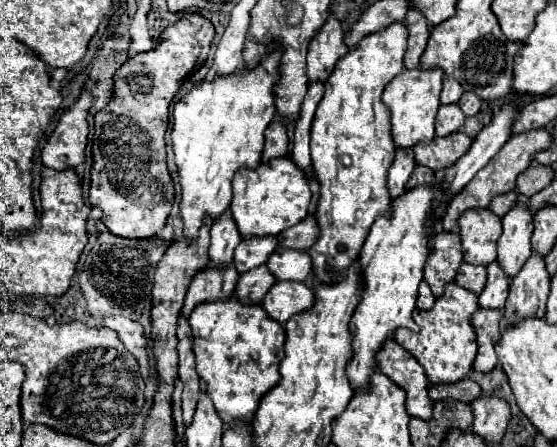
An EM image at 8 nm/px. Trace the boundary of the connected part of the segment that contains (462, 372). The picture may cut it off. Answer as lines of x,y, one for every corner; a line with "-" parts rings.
449,282
445,286
445,294
435,300
435,306
431,310
413,312
413,320
419,326
419,332
397,328
395,340
417,358
431,384
457,382
469,374
477,354
475,332
471,326
471,314
475,310
477,310
477,296
457,286
455,282

